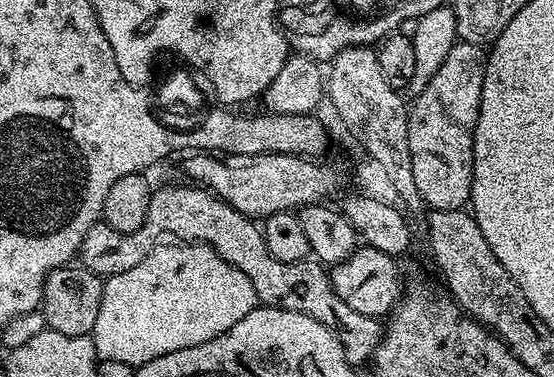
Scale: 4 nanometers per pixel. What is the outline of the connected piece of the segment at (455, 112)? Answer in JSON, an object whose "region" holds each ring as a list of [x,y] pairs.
{"region":[[[455,43],[436,77],[409,104],[408,144],[419,196],[427,208],[461,211],[469,204],[474,176],[474,130],[484,89],[487,52],[479,44]]]}

